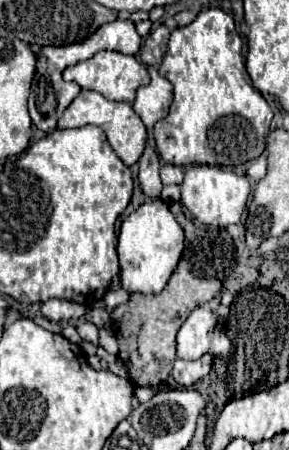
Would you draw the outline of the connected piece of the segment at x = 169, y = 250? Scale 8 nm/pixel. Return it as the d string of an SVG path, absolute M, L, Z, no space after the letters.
M151 201L135 209L123 223L117 241L117 255L121 265L121 289L127 293L157 295L167 285L185 247L181 225L163 201Z

